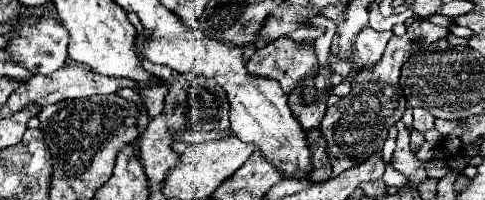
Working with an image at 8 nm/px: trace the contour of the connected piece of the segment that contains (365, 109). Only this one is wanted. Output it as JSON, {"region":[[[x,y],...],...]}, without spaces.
{"region":[[[417,19],[411,27],[407,27],[405,35],[393,35],[389,39],[387,49],[383,57],[375,63],[375,67],[363,67],[353,77],[351,93],[341,97],[337,105],[329,107],[319,125],[321,137],[327,141],[327,155],[331,155],[333,173],[341,173],[361,163],[361,159],[369,159],[369,155],[375,155],[377,151],[383,149],[383,143],[389,137],[391,125],[395,125],[407,109],[407,99],[399,85],[399,71],[405,59],[409,59],[409,55],[413,55],[415,51],[447,35],[449,35],[449,29],[439,27],[431,23],[429,19]]]}

